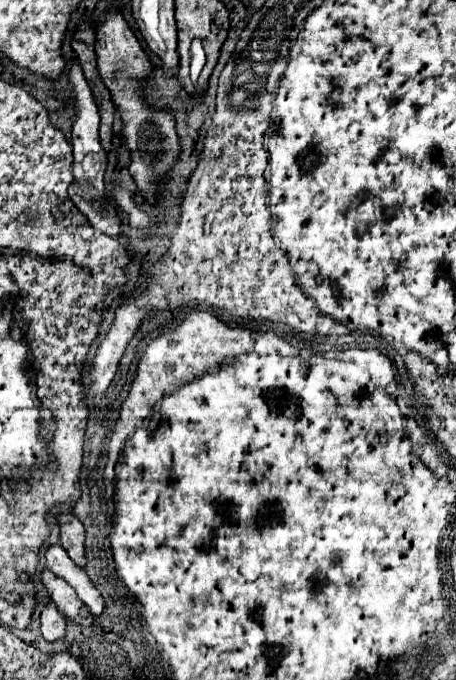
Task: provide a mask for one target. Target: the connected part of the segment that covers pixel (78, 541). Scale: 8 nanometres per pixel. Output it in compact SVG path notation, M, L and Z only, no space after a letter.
M58 514L58 526L60 526L60 544L62 548L68 552L68 556L80 566L84 568L86 558L84 558L84 526L82 522L70 514Z

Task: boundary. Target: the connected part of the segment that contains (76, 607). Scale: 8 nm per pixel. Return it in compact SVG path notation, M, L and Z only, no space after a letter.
M50 570L42 572L42 584L46 586L50 600L56 604L56 608L72 622L80 622L82 626L92 624L92 614L90 610L76 598L76 592L72 586L68 586L62 578L54 576Z

